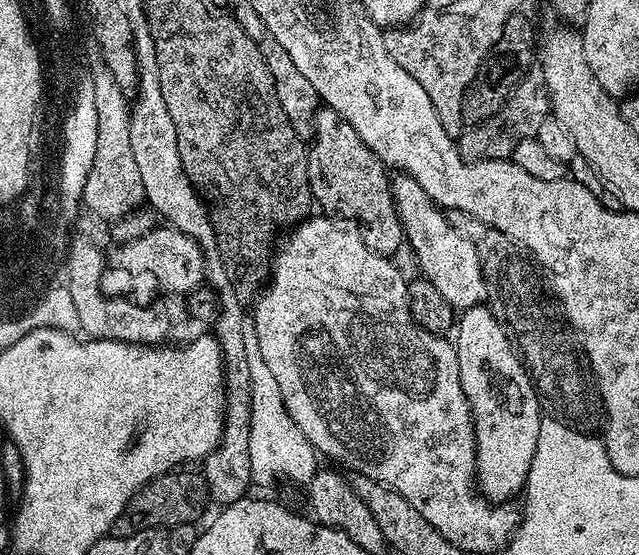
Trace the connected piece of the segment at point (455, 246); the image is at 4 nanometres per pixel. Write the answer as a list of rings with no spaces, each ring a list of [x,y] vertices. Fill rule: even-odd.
[[[396,173],[391,176],[390,182],[407,246],[412,246],[416,263],[420,266],[419,274],[428,279],[430,285],[434,285],[434,289],[438,289],[438,293],[442,293],[442,297],[446,297],[454,309],[481,306],[489,298],[490,292],[482,277],[478,253],[472,242],[450,225],[447,214],[429,197],[426,189],[414,181],[414,177]]]

